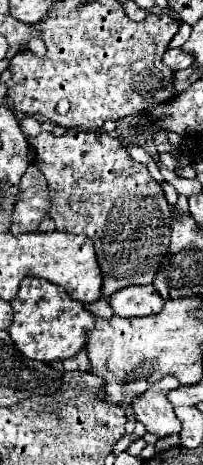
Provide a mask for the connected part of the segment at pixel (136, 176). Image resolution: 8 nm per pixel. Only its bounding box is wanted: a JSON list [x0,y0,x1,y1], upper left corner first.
[28,129,172,297]

